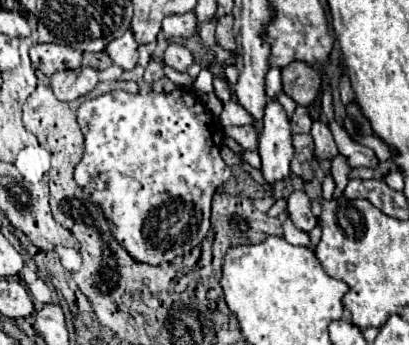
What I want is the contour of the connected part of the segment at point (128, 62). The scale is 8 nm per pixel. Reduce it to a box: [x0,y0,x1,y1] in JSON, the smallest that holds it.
[106,30,138,70]

